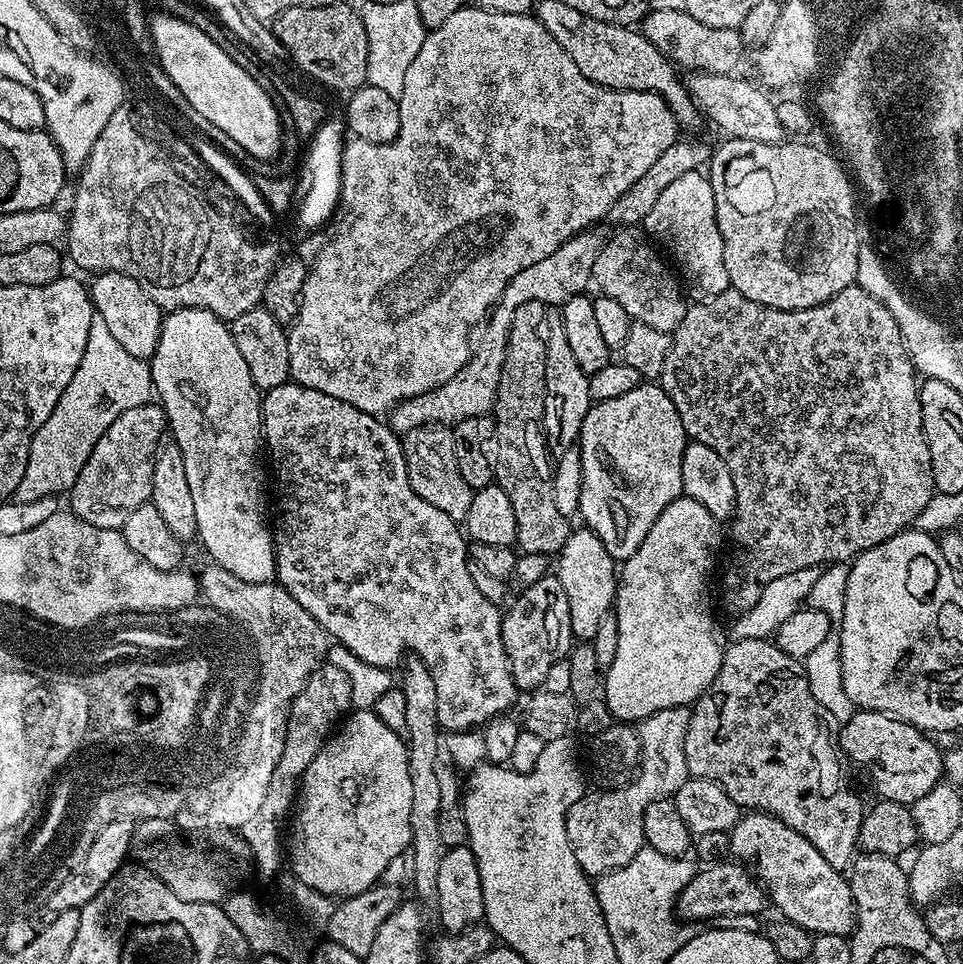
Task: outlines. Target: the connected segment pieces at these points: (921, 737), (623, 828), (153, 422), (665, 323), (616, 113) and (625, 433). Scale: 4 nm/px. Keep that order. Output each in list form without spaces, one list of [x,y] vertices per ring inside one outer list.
[[[856,710],[853,717],[838,732],[838,744],[843,755],[845,757],[848,755],[854,763],[861,764],[872,775],[872,780],[876,783],[877,790],[880,791],[879,795],[885,800],[893,800],[909,806],[918,798],[922,798],[922,794],[934,790],[934,786],[941,783],[945,775],[942,748],[939,748],[932,740],[935,739],[931,735],[921,732],[913,724],[895,720],[893,716],[887,716],[881,712],[867,710]]]
[[[685,706],[658,710],[639,721],[640,777],[636,776],[624,787],[611,791],[585,791],[583,798],[570,806],[566,818],[566,838],[574,850],[574,858],[578,858],[578,866],[582,866],[589,878],[599,878],[626,866],[626,862],[630,862],[630,858],[645,847],[642,818],[646,814],[646,806],[655,800],[675,797],[676,791],[690,779],[684,743],[691,717],[691,707]]]
[[[159,403],[134,406],[120,414],[95,444],[74,486],[69,489],[69,509],[91,525],[102,529],[121,529],[126,518],[151,499],[153,462],[166,431],[167,420]]]
[[[624,226],[613,232],[616,233],[609,240],[607,237],[603,241],[598,258],[594,262],[594,284],[600,287],[599,291],[603,295],[620,303],[635,323],[654,326],[654,330],[669,334],[675,332],[688,309],[677,273],[672,273],[664,265],[665,257],[657,251],[653,241],[639,227]]]
[[[478,6],[460,8],[454,14],[450,14],[450,18],[446,18],[446,22],[442,22],[442,26],[431,29],[427,33],[425,40],[422,42],[421,50],[415,55],[414,62],[410,63],[410,68],[406,71],[405,86],[402,89],[399,102],[400,125],[398,126],[398,138],[394,138],[394,142],[375,144],[374,142],[352,138],[345,143],[344,152],[341,154],[340,200],[328,228],[332,229],[328,232],[328,241],[317,250],[312,264],[310,260],[307,265],[304,284],[300,287],[300,309],[291,324],[287,325],[286,328],[288,349],[290,350],[291,379],[295,383],[306,386],[310,390],[322,390],[322,394],[330,394],[330,398],[342,398],[342,402],[350,402],[350,406],[358,406],[358,410],[373,414],[387,413],[396,405],[402,403],[403,400],[421,396],[446,382],[450,382],[450,378],[454,378],[454,374],[458,374],[458,370],[462,370],[468,361],[470,355],[468,328],[474,327],[473,329],[475,329],[477,326],[483,325],[484,321],[488,319],[488,313],[500,301],[502,290],[506,290],[510,278],[514,278],[516,274],[526,270],[526,266],[534,266],[534,262],[542,262],[542,258],[554,254],[554,250],[558,250],[558,246],[566,243],[571,236],[577,236],[578,233],[591,229],[595,225],[592,224],[595,220],[602,220],[610,210],[610,206],[614,206],[614,202],[618,202],[618,198],[622,198],[622,194],[626,194],[626,190],[630,190],[630,186],[634,186],[634,182],[638,182],[638,178],[642,178],[642,174],[646,174],[646,170],[650,170],[650,166],[654,166],[654,161],[662,155],[662,150],[670,150],[672,143],[678,139],[676,115],[670,110],[668,103],[658,94],[653,92],[623,92],[613,88],[603,88],[595,80],[586,78],[586,74],[582,74],[582,70],[578,70],[578,66],[574,66],[574,58],[570,58],[570,54],[566,54],[566,50],[562,50],[562,46],[558,46],[558,42],[554,42],[554,34],[550,34],[550,30],[546,30],[546,26],[542,26],[542,22],[536,19],[535,15],[494,14],[490,10],[482,10]]]
[[[641,382],[634,390],[618,394],[618,398],[606,398],[593,403],[582,422],[578,447],[582,458],[582,490],[580,491],[580,510],[578,513],[583,527],[588,528],[598,538],[612,559],[623,562],[642,546],[642,538],[650,534],[650,526],[680,496],[684,495],[682,486],[682,456],[690,443],[688,431],[674,410],[674,402],[656,382]]]

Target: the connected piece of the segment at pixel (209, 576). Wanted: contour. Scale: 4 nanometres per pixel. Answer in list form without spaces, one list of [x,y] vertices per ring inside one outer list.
[[[208,562],[205,568],[198,572],[200,596],[206,601],[207,607],[221,612],[229,620],[235,620],[248,633],[257,653],[264,659],[264,692],[260,692],[260,700],[256,700],[256,708],[252,708],[252,720],[248,724],[282,724],[288,727],[288,710],[292,700],[302,690],[302,686],[310,678],[315,668],[320,667],[328,652],[329,637],[323,628],[316,623],[316,619],[286,591],[279,583],[255,584],[242,582],[230,570],[222,570],[222,566]]]

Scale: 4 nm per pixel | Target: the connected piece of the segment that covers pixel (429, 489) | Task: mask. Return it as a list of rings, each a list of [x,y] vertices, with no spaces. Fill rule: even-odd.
[[[423,424],[403,433],[402,443],[406,474],[410,474],[410,486],[414,486],[414,494],[418,494],[422,502],[430,502],[430,506],[442,510],[442,514],[450,514],[452,520],[463,522],[466,514],[470,514],[474,490],[458,470],[458,458],[454,458],[452,428],[446,424]]]

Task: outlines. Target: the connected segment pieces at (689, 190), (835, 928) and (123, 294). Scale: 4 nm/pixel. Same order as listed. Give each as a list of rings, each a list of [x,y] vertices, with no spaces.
[[[697,170],[670,182],[670,186],[662,190],[658,202],[654,202],[650,214],[646,214],[642,228],[669,257],[672,255],[680,263],[683,279],[688,279],[698,291],[705,292],[705,297],[711,298],[729,291],[730,274],[726,274],[724,243],[714,206],[712,180],[704,174]]]
[[[748,810],[741,815],[739,822],[732,827],[731,833],[732,837],[732,851],[731,855],[735,857],[737,861],[749,862],[748,860],[753,860],[756,863],[756,868],[754,867],[755,875],[758,877],[763,889],[768,894],[768,899],[770,901],[771,907],[777,908],[779,915],[783,919],[788,920],[790,923],[796,923],[798,926],[805,929],[805,931],[820,935],[840,935],[844,937],[851,937],[855,927],[856,927],[856,903],[852,897],[852,885],[846,879],[845,873],[839,868],[830,866],[830,862],[826,862],[826,858],[822,858],[822,854],[818,854],[818,850],[814,850],[814,846],[810,846],[810,842],[806,838],[802,838],[802,834],[798,834],[798,830],[790,830],[790,826],[786,826],[786,822],[782,822],[777,816],[772,816],[768,812],[757,812],[755,810]]]
[[[101,272],[93,280],[96,281],[90,284],[90,295],[95,315],[100,316],[102,322],[106,322],[110,335],[126,351],[134,354],[134,358],[151,361],[164,321],[162,309],[156,305],[154,298],[150,298],[150,294],[146,294],[146,290],[142,290],[142,286],[138,286],[138,282],[134,282],[134,278],[126,274]]]

